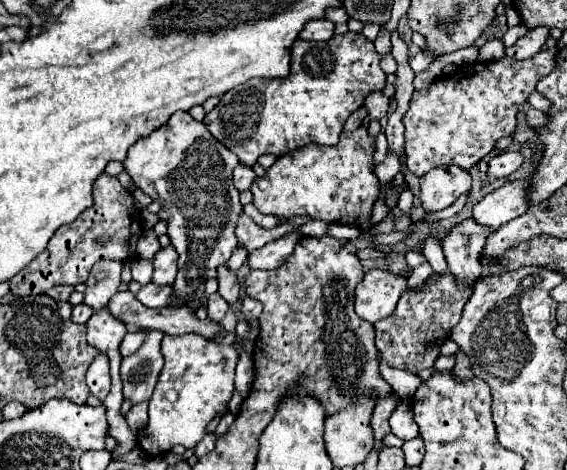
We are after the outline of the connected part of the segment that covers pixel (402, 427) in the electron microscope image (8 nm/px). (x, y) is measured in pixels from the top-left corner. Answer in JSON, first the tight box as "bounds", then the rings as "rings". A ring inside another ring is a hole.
{"bounds":[390,401,418,439],"rings":[[[400,401],[400,405],[396,407],[396,411],[390,417],[390,427],[392,427],[392,433],[400,439],[418,435],[418,427],[416,427],[416,421],[412,415],[410,401]]]}

